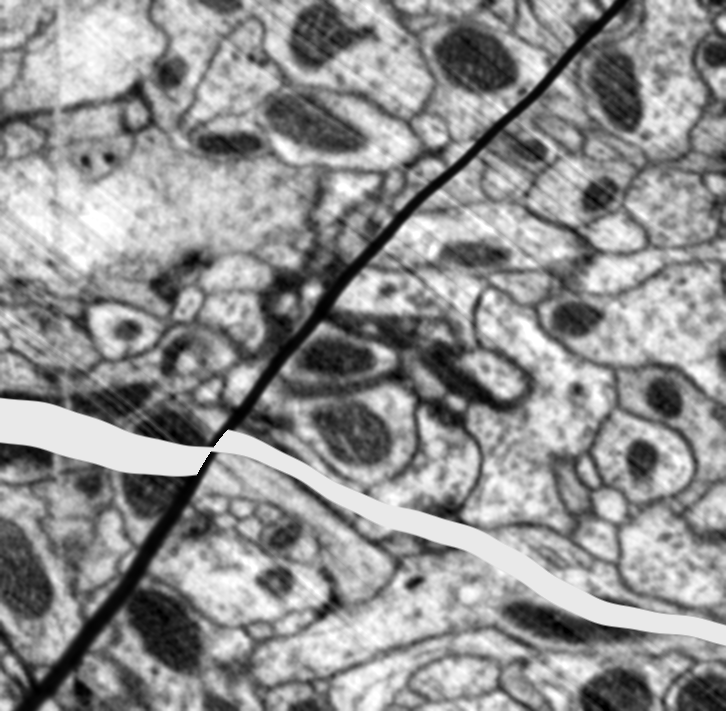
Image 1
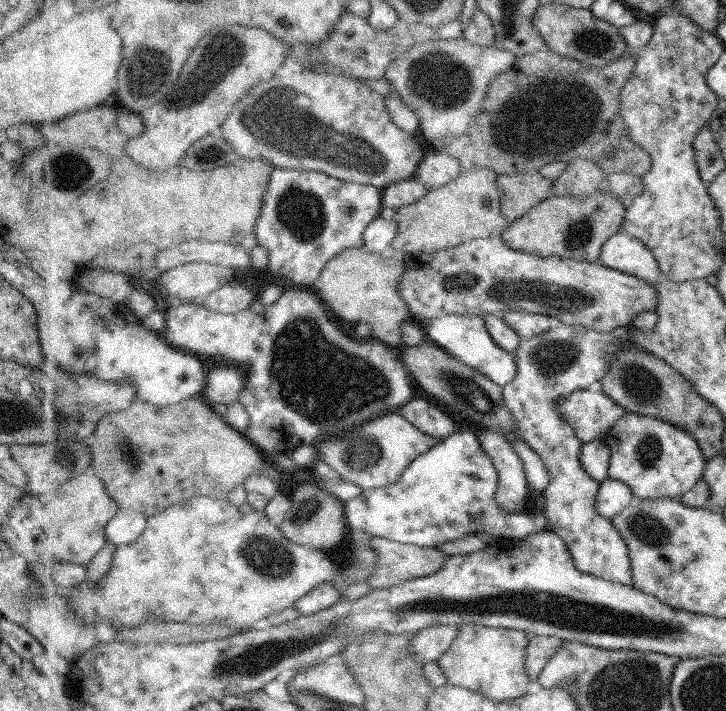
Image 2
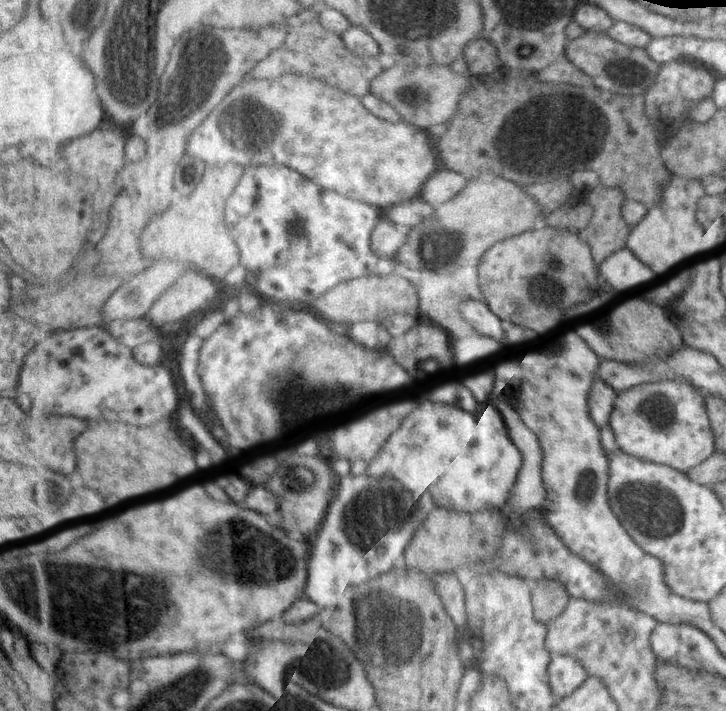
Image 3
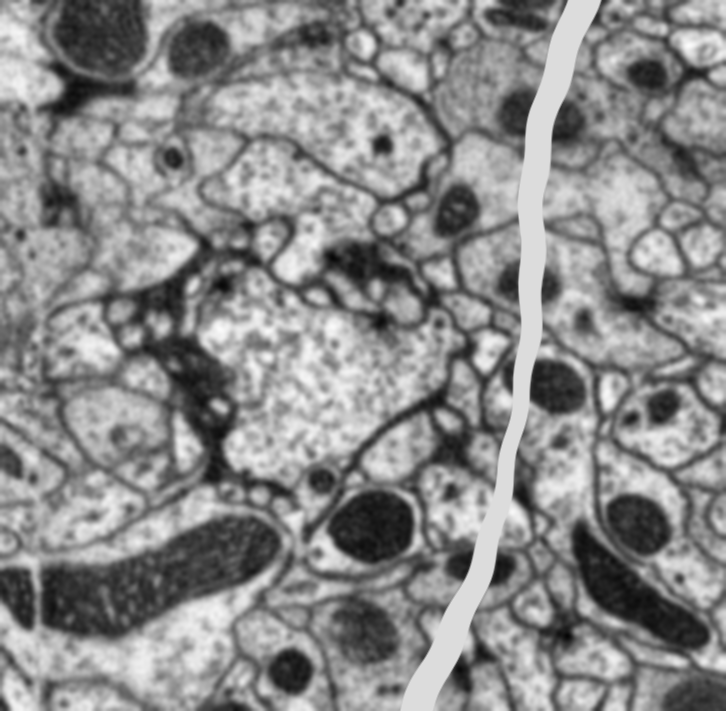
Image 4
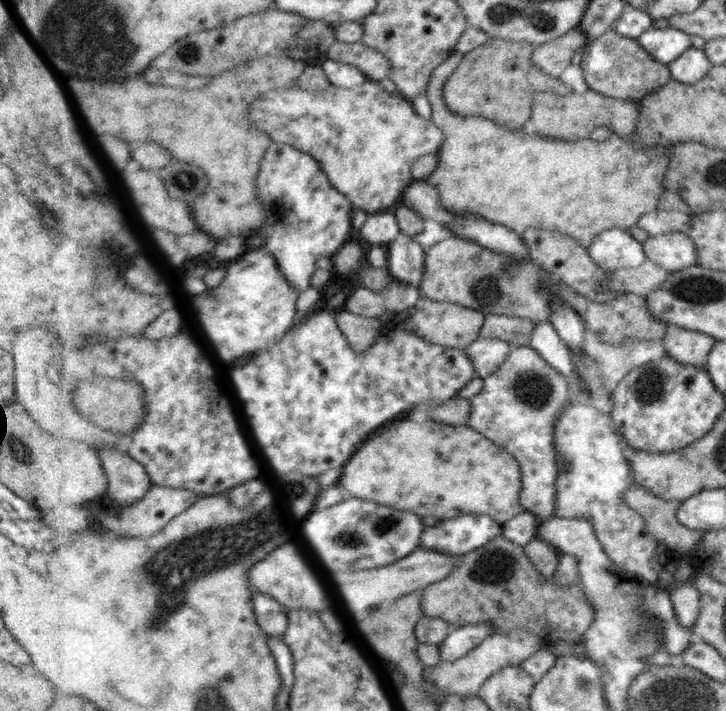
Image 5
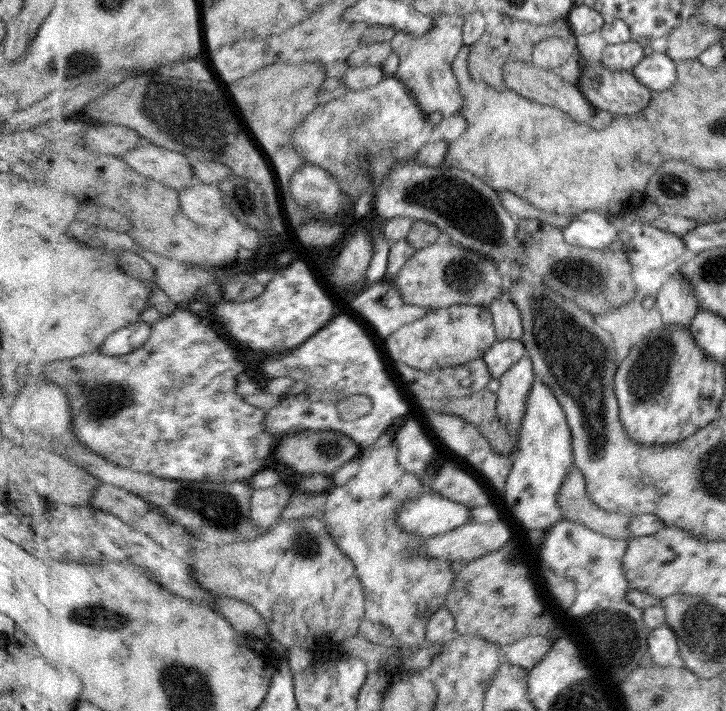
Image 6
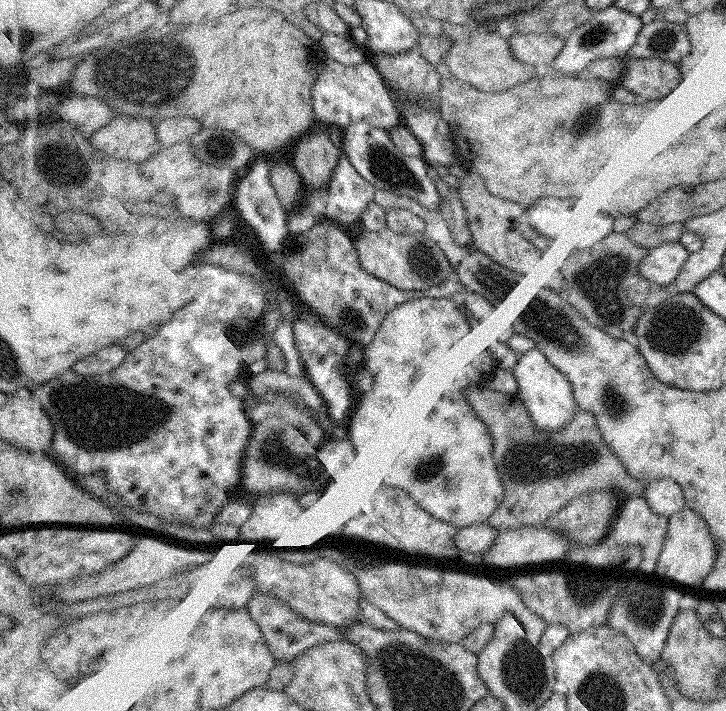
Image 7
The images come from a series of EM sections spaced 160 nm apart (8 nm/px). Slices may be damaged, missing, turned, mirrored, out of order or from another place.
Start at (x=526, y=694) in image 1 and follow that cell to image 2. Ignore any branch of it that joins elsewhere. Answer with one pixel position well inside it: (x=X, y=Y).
(x=541, y=649)

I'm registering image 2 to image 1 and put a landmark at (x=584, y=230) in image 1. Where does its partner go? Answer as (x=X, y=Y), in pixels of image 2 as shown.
(x=585, y=262)

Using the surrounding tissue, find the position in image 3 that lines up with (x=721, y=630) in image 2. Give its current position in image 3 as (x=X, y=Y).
(x=716, y=604)

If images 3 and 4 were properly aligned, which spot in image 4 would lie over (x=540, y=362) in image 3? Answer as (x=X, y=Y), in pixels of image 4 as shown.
(x=551, y=405)

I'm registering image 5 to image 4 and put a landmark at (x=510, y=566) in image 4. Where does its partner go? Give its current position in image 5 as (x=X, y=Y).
(x=487, y=572)

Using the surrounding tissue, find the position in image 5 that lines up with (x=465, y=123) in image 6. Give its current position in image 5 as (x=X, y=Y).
(x=452, y=133)

